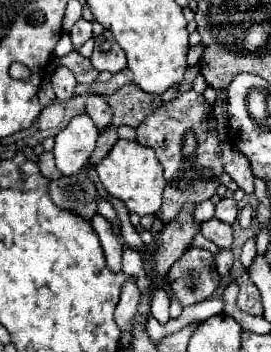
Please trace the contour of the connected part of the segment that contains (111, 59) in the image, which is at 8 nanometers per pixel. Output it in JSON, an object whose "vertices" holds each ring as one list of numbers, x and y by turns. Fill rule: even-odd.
{"vertices":[[104,29,102,35,96,37,96,45,94,45,94,53,90,57,92,65,98,71,108,71,108,73,120,73,126,69,126,55,120,49,120,45,116,43,114,35,110,31]]}

